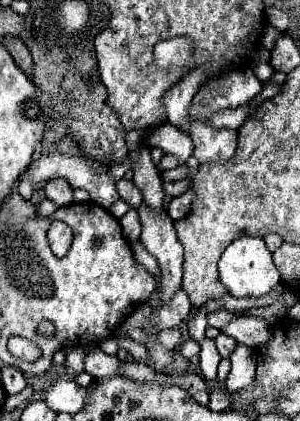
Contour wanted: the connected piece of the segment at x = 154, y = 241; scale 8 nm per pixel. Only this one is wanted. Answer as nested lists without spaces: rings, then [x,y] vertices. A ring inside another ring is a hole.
[[[141,204],[137,208],[139,218],[141,218],[141,242],[147,248],[149,254],[153,254],[163,270],[161,276],[161,290],[157,294],[157,298],[151,302],[151,306],[161,306],[165,304],[179,288],[181,288],[181,268],[183,268],[183,248],[177,240],[177,232],[173,226],[171,216],[167,216],[163,212],[159,212],[159,216],[155,216],[155,212],[151,212],[151,208],[147,208],[147,204]]]

